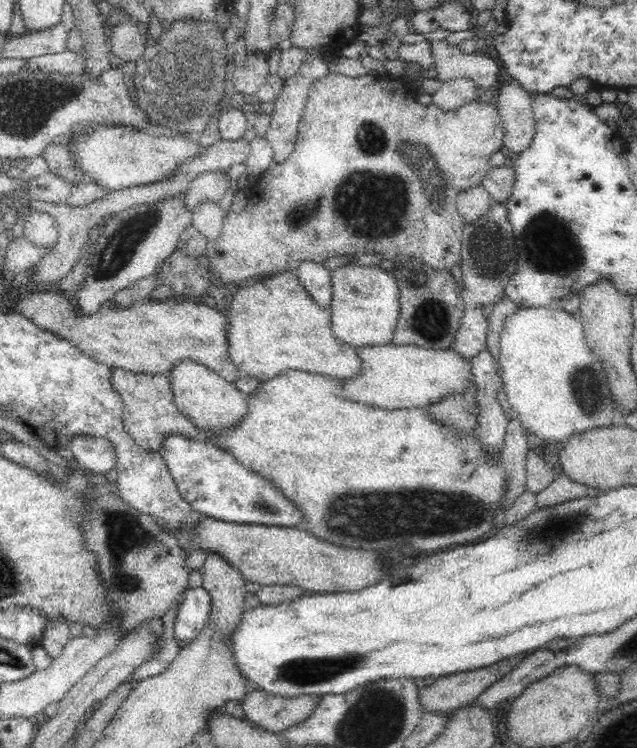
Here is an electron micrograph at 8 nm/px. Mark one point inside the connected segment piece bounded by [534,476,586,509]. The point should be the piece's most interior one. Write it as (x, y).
(562, 489)

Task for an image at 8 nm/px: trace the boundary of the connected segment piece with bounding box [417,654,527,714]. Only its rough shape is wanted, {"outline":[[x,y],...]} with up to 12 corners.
{"outline":[[526,654],[420,685],[423,714],[479,700]]}

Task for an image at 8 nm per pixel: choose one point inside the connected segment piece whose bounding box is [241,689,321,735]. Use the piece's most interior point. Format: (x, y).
(275, 715)

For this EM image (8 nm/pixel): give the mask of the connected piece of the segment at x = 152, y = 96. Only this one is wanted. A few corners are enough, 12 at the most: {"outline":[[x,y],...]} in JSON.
{"outline":[[181,20],[137,58],[135,104],[204,132],[228,91],[224,33]]}

